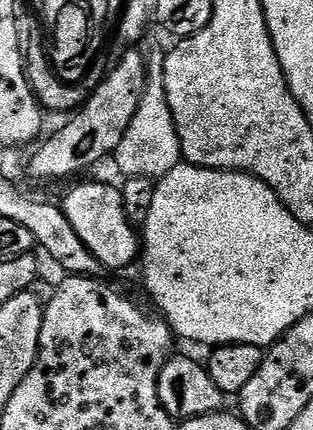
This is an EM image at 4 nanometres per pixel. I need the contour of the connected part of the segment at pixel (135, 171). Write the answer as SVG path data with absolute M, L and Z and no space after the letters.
M153 43L147 50L147 81L142 93L141 103L133 120L126 128L121 143L115 149L113 162L128 177L147 177L157 181L168 174L173 167L182 162L180 137L173 123L172 112L168 105L168 93L165 91L165 59L166 50Z

